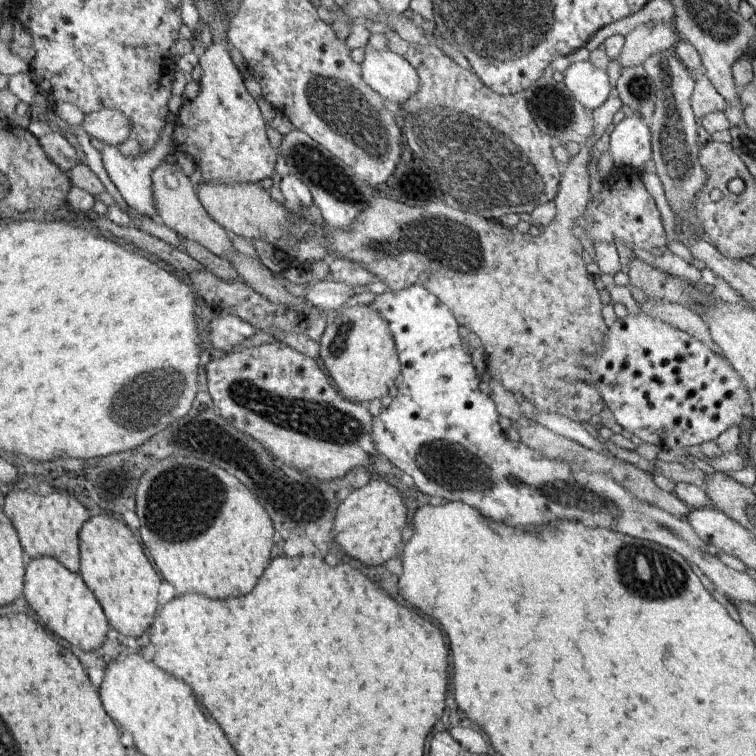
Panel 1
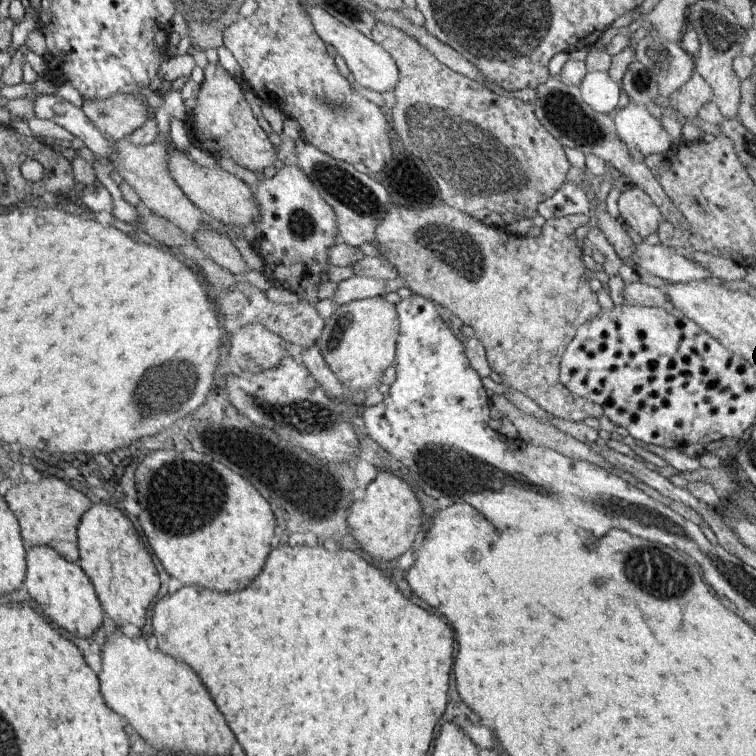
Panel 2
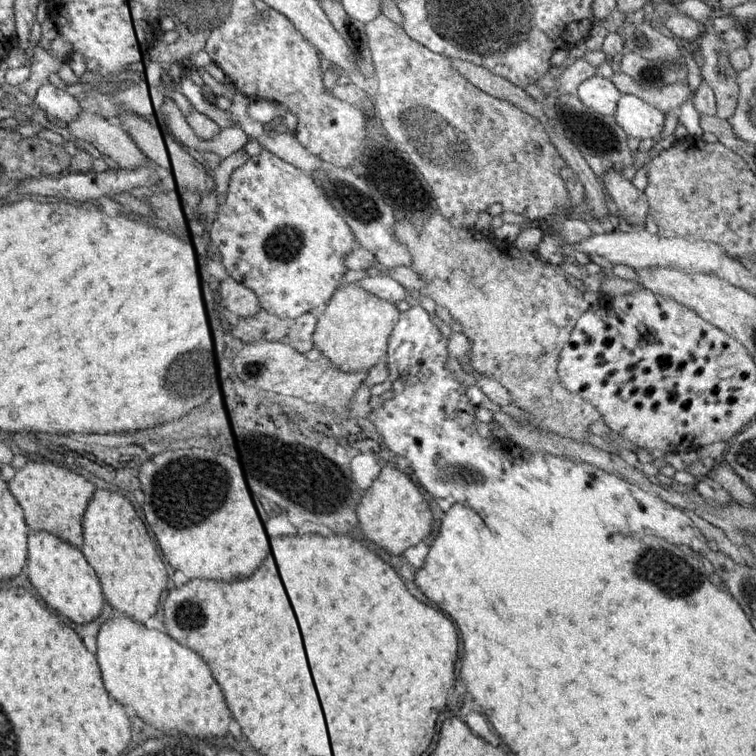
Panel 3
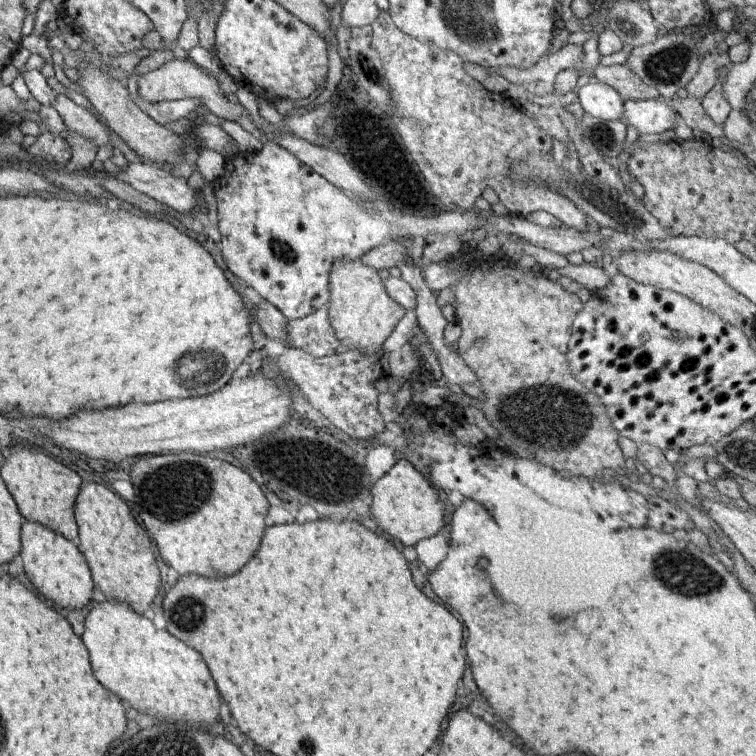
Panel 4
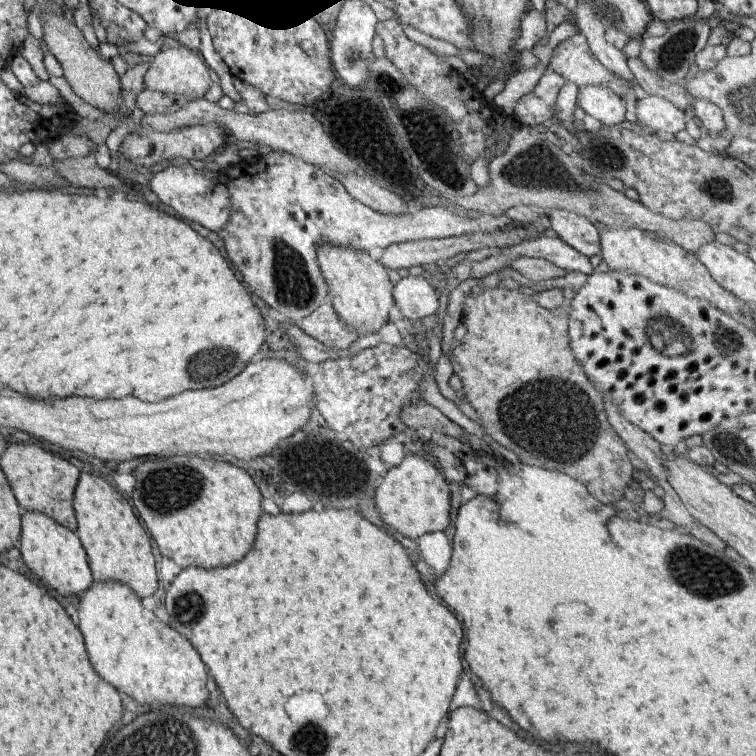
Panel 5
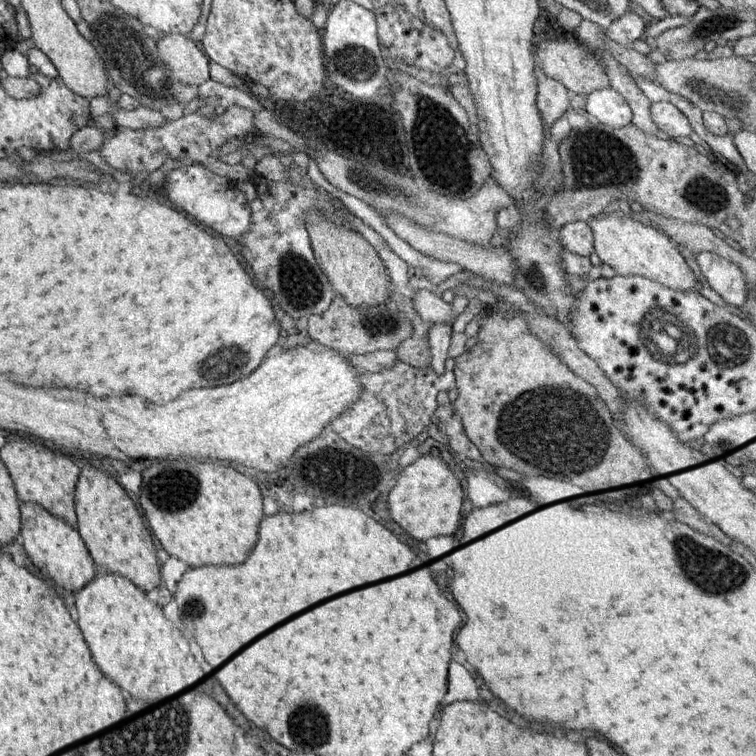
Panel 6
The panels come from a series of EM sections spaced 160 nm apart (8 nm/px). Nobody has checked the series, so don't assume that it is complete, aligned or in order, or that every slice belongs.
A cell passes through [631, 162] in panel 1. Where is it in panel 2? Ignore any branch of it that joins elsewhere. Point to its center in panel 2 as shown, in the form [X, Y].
[637, 129]

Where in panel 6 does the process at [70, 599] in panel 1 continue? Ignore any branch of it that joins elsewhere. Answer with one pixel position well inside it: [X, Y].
[56, 548]

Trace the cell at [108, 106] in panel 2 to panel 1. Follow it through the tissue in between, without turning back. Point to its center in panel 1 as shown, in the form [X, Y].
[110, 128]

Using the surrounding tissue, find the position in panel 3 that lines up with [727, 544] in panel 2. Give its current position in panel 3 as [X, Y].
[725, 545]

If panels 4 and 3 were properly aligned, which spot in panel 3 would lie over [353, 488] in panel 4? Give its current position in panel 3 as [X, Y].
[347, 490]

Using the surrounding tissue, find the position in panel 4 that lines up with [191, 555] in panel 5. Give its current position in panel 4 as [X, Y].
[191, 555]

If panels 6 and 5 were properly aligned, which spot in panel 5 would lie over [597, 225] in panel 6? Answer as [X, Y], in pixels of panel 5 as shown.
[596, 222]

